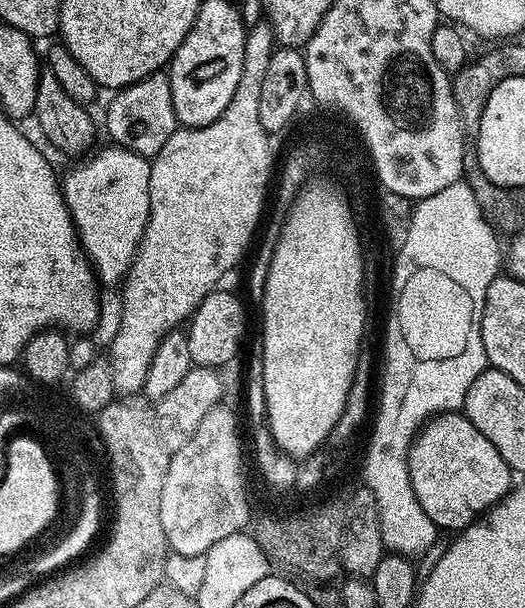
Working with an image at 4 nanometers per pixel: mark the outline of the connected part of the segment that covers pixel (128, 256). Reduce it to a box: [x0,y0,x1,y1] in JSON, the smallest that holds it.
[60,143,150,286]

